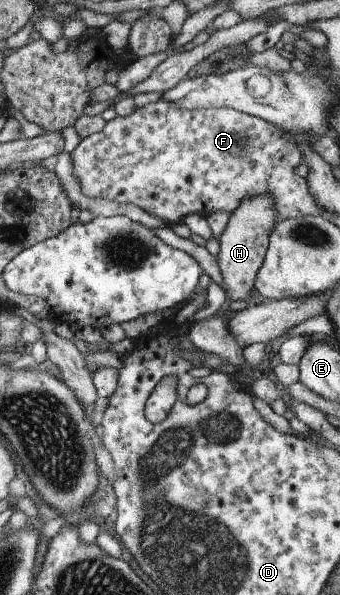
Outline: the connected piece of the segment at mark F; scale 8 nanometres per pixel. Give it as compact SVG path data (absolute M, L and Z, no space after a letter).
M160 98L157 101L145 104L142 107L136 108L132 115L124 117L115 116L107 121L98 133L92 133L88 137L81 139L74 149L70 152L72 159L72 175L76 177L78 185L80 185L80 193L86 195L88 199L106 199L106 201L115 201L116 203L126 203L126 205L136 205L140 209L144 209L146 213L150 213L152 217L160 219L166 226L176 225L183 221L186 215L190 213L198 213L206 218L214 211L226 211L232 213L242 199L250 199L256 195L272 195L274 197L274 211L276 211L277 221L282 219L294 219L296 217L304 217L304 215L320 215L324 216L324 209L320 205L316 205L316 201L310 197L308 187L306 187L305 178L295 175L294 169L298 167L301 161L301 148L294 145L292 141L288 141L288 137L282 133L279 127L273 126L271 123L263 119L251 116L244 112L236 111L232 108L200 108L200 109L180 109L170 101L162 101Z

